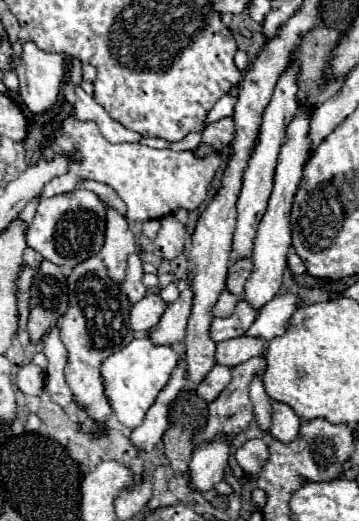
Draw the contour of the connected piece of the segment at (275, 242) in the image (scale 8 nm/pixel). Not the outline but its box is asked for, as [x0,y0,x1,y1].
[243,108,311,310]

